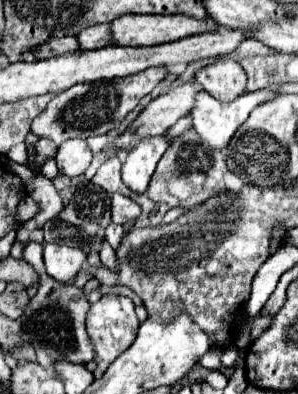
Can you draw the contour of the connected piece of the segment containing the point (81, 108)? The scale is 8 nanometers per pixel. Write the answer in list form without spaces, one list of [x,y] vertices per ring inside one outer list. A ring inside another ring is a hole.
[[[155,66],[135,76],[125,76],[119,80],[99,80],[95,84],[75,84],[55,96],[49,106],[33,120],[33,134],[39,138],[49,138],[55,144],[61,144],[69,138],[87,138],[107,134],[109,130],[117,128],[123,118],[139,104],[143,96],[147,96],[165,76],[169,74],[167,66]]]

